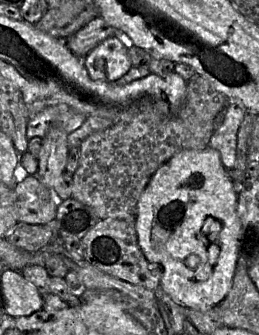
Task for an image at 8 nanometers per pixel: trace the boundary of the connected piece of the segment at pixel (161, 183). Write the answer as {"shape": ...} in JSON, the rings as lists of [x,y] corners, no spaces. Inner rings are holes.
{"shape":[[[210,146],[201,150],[182,150],[163,163],[152,175],[139,198],[135,213],[135,227],[138,235],[138,243],[146,259],[150,264],[157,264],[162,269],[160,276],[161,290],[175,302],[191,310],[207,310],[219,305],[227,296],[232,286],[237,265],[241,239],[241,221],[237,212],[236,186],[230,177],[230,172],[225,169],[217,150]]]}

